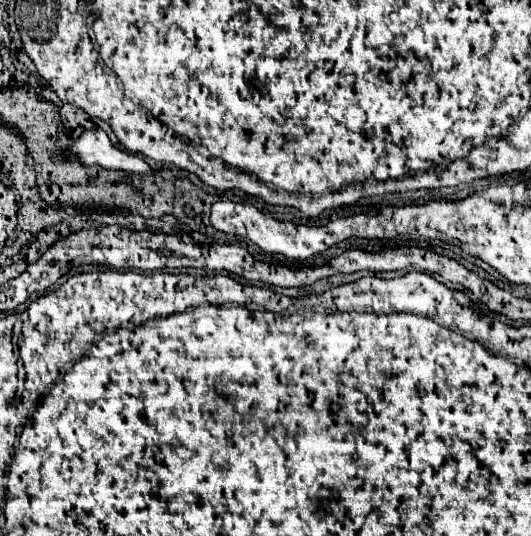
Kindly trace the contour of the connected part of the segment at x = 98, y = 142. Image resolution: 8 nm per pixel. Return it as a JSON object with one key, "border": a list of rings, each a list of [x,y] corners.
{"border":[[[102,129],[84,131],[82,137],[72,145],[70,153],[78,155],[84,165],[100,165],[104,169],[120,169],[130,173],[152,173],[150,165],[128,151],[122,151],[112,145],[108,135]]]}

